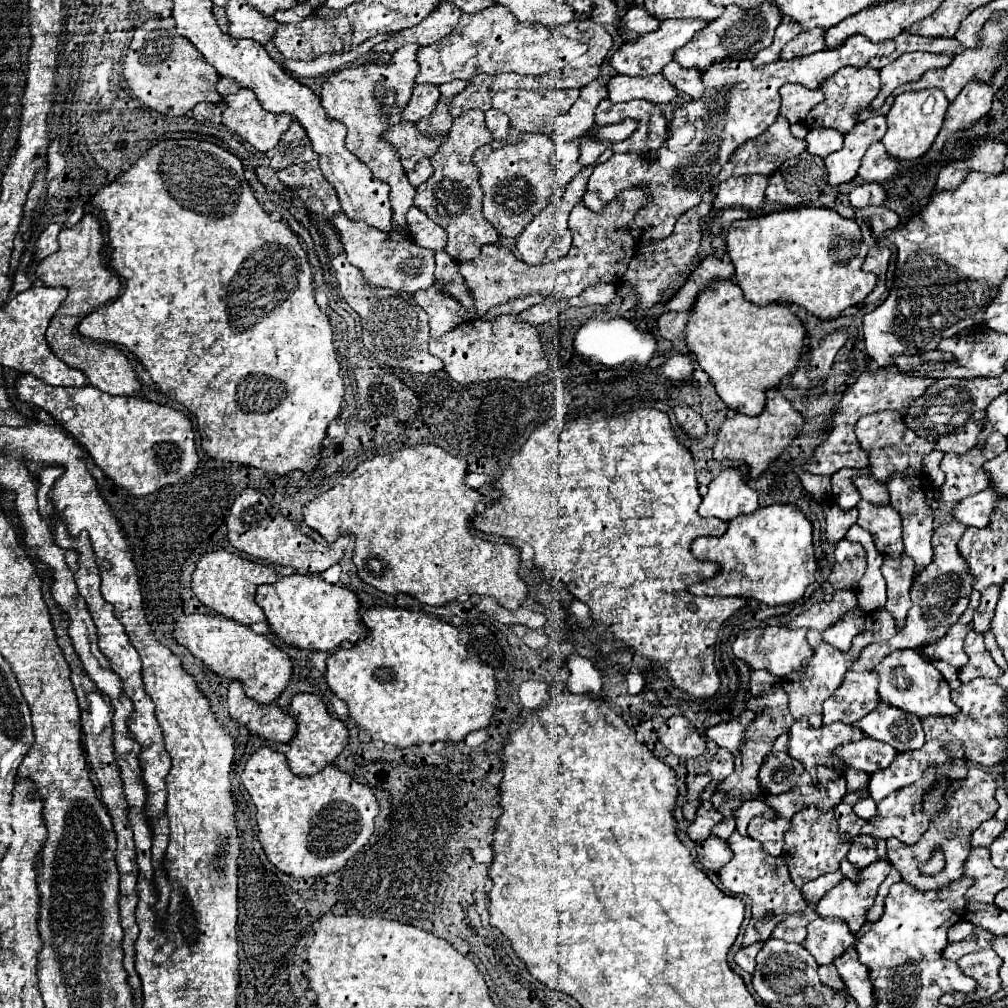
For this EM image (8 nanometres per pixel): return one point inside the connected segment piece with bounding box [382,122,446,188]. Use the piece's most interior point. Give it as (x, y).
(415, 149)

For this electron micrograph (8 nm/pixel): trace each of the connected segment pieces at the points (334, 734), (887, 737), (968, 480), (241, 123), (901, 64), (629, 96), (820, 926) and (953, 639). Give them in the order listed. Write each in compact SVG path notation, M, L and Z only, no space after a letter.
M296 694L288 708L288 714L298 724L296 736L292 738L290 750L286 754L288 766L296 776L302 776L302 778L314 776L318 770L330 766L334 758L344 750L348 742L348 728L340 720L334 720L334 716L326 710L324 702L314 694Z
M880 702L856 726L866 732L866 736L888 742L896 748L896 752L918 750L918 746L924 746L924 730L920 718L884 702Z
M994 432L984 450L972 448L962 456L946 454L940 462L940 470L946 480L938 486L938 498L944 502L960 502L970 494L978 494L990 486L988 474L982 470L982 464L990 458L996 458L1006 450L1006 436Z
M250 90L228 94L224 96L224 102L226 110L222 112L222 124L236 132L242 140L250 142L258 152L272 150L294 120L286 114L264 112Z
M910 52L910 54L902 54L900 58L896 58L892 64L884 66L880 70L880 78L882 78L882 88L878 98L874 98L874 102L870 106L878 108L884 104L884 100L902 84L906 82L916 82L926 70L930 68L940 68L940 66L948 66L952 62L952 56L942 56L942 54L928 54L928 52Z
M616 74L608 80L608 92L612 102L630 102L634 98L648 102L674 102L678 98L678 90L662 74L652 74L646 78Z
M816 918L808 926L808 936L802 946L816 958L818 964L832 964L842 956L846 946L854 946L854 934L846 930L846 924L834 920Z
M974 590L970 596L970 604L968 604L966 612L958 618L958 622L954 626L950 626L950 630L946 632L944 638L926 646L922 650L922 654L928 658L938 658L942 662L948 662L956 668L962 668L966 664L966 652L962 648L962 640L972 630L972 614L978 608L978 604L980 604L980 592Z

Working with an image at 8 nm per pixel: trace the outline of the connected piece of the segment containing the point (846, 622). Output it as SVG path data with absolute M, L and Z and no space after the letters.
M858 606L852 608L852 610L848 610L834 626L830 626L830 630L826 630L826 632L822 634L824 640L826 640L828 644L832 644L834 648L842 650L842 652L850 650L850 644L852 644L854 636L856 636L856 634L862 630L862 626L866 624L866 616L868 616L868 612L860 610Z

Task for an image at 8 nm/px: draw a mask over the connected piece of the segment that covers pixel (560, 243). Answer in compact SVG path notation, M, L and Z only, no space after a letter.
M566 204L558 206L558 214L556 214L556 218L558 218L558 238L550 246L550 250L548 250L546 258L544 258L544 264L560 260L570 250L570 244L572 244L572 234L568 230L568 214L570 214L570 210L572 210L572 206L566 206Z

